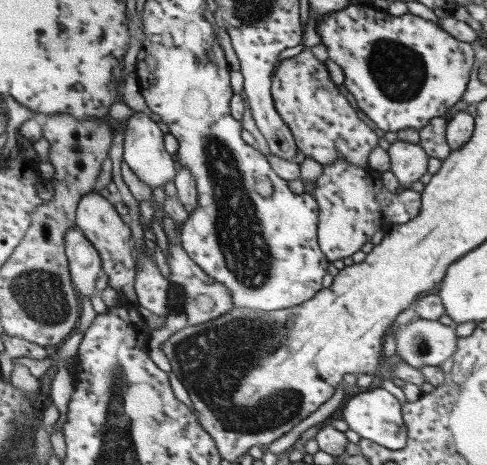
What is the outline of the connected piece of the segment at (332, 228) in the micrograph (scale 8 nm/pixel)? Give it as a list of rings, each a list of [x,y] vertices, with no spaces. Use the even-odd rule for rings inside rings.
[[[338,158],[332,166],[323,168],[323,173],[315,181],[313,195],[319,202],[319,244],[320,248],[327,254],[330,263],[343,258],[354,256],[366,242],[370,242],[372,236],[378,230],[386,231],[395,224],[410,222],[419,216],[422,209],[422,192],[416,193],[411,189],[397,192],[388,191],[381,182],[380,174],[370,164],[367,166],[354,166],[344,158]]]

